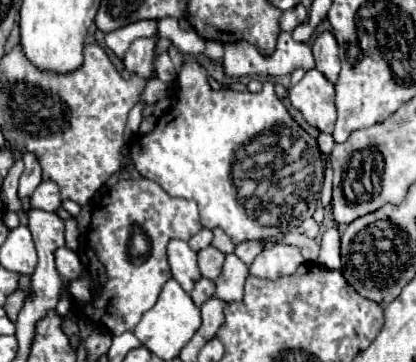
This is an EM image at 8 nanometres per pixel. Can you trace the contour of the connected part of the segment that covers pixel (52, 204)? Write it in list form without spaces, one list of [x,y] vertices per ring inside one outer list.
[[[42,181],[30,195],[30,207],[42,211],[56,211],[60,207],[60,191],[54,181]]]

